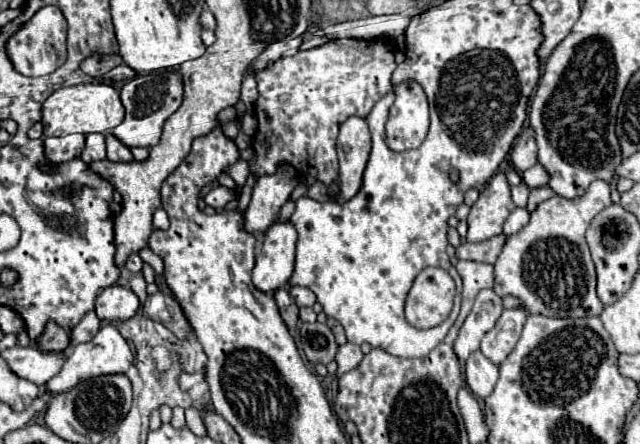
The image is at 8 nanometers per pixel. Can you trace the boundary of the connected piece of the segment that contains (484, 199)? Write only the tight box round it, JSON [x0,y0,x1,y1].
[466,171,514,243]

